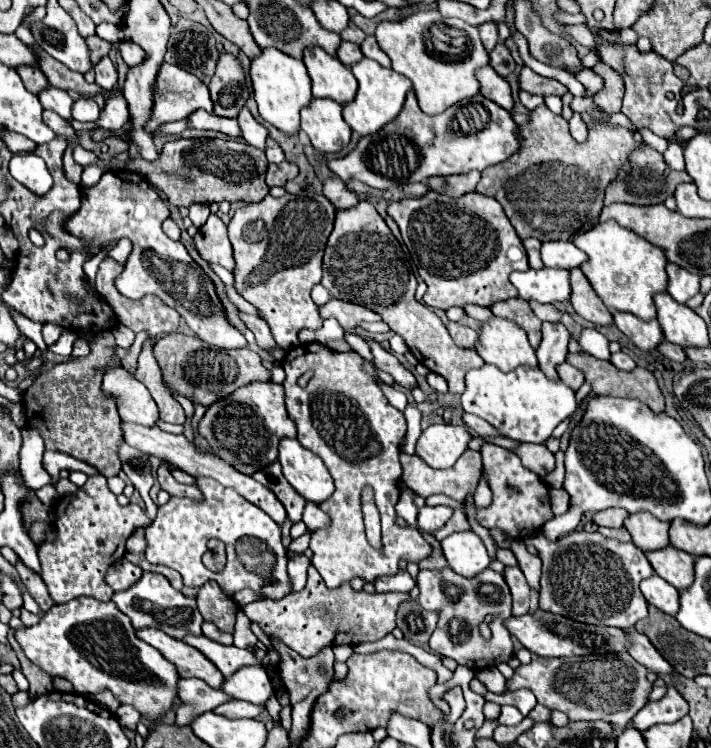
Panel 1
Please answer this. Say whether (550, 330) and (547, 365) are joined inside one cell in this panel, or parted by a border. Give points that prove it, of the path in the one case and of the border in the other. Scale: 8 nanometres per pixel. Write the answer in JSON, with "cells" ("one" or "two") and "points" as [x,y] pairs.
{"cells":"one","points":[[545,363]]}

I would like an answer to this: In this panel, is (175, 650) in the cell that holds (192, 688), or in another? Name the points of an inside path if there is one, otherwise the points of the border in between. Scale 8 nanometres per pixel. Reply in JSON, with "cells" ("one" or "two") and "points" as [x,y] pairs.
{"cells":"two","points":[[179,678],[199,678],[200,680],[205,680],[208,686],[211,686],[215,689],[221,689]]}

